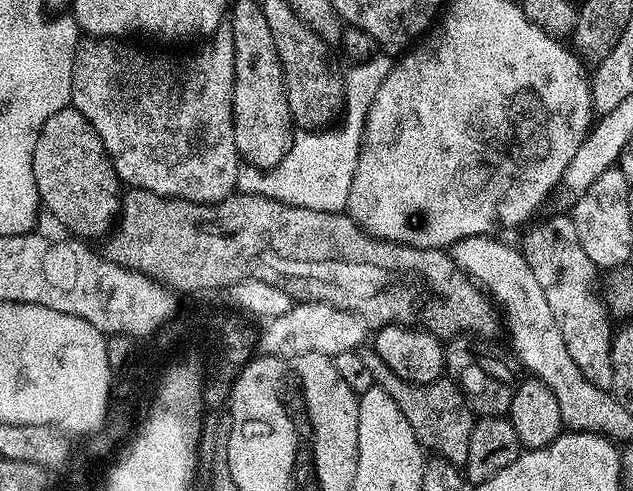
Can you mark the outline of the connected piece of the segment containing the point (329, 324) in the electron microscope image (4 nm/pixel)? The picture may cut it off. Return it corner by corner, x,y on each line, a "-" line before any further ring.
298,302
284,316
269,319
260,330
260,350
263,355
304,356
358,350
367,341
368,323
359,314
341,310
327,302

